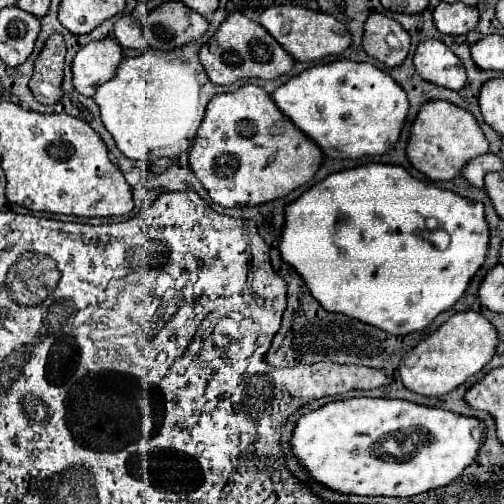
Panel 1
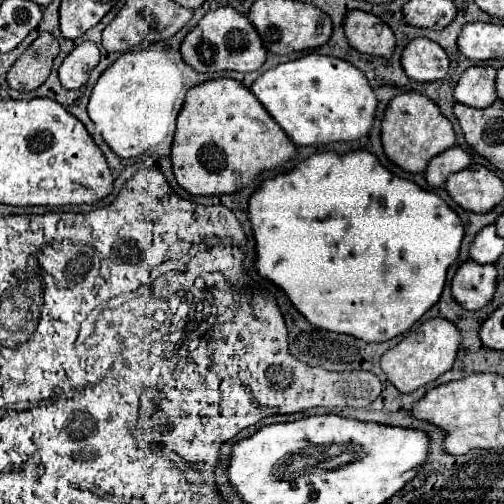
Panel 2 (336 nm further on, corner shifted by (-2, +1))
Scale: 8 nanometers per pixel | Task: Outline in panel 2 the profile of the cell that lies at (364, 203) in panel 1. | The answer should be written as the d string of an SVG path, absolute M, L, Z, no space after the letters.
M356 150L348 154L318 152L310 156L292 172L262 182L248 202L248 212L250 212L250 222L254 230L256 252L258 252L258 260L256 260L258 272L264 278L272 280L276 286L280 286L288 294L290 302L300 310L300 314L304 314L304 318L308 318L308 322L312 322L314 326L320 326L330 332L352 334L364 342L386 342L398 334L408 332L422 318L422 314L428 312L440 300L442 290L446 286L448 268L458 260L462 238L464 238L464 226L458 214L444 200L440 200L440 196L436 196L434 192L426 192L414 182L392 174L378 162L378 158L372 152L366 150Z

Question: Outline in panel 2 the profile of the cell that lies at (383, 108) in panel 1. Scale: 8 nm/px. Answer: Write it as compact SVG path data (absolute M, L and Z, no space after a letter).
M306 54L266 70L250 90L298 146L360 140L370 134L378 108L376 94L356 66L320 54Z

